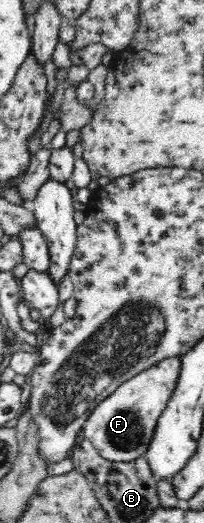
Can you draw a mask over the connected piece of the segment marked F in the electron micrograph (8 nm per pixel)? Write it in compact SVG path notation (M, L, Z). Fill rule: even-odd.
M171 356L125 380L89 414L81 437L88 439L106 460L130 462L144 456L159 416L176 388L180 368L181 357Z

